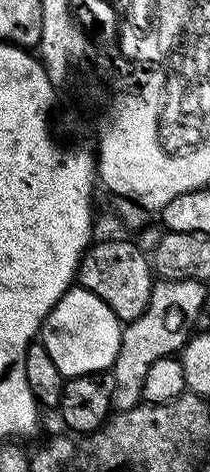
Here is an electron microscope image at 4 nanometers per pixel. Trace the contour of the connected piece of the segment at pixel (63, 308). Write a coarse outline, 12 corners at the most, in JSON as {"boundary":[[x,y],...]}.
{"boundary":[[75,285],[42,323],[63,379],[113,367],[123,323]]}

